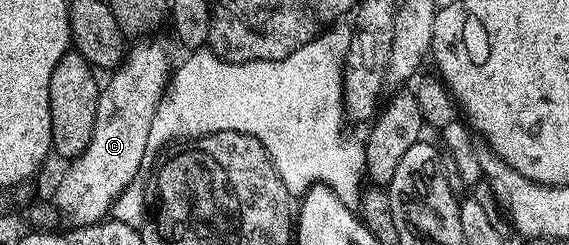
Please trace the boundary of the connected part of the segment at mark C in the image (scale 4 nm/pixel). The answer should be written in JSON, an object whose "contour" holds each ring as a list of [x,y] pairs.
{"contour":[[[145,35],[128,46],[125,59],[121,66],[108,74],[109,82],[100,86],[101,94],[97,100],[95,111],[95,123],[91,131],[91,143],[77,157],[72,158],[69,170],[61,177],[57,185],[57,194],[51,198],[56,212],[61,213],[69,220],[70,226],[94,225],[102,220],[112,210],[113,205],[119,199],[119,195],[127,186],[138,180],[137,172],[145,161],[145,152],[149,149],[151,138],[149,128],[151,119],[155,115],[158,103],[165,96],[165,90],[171,76],[171,64],[169,65],[169,53],[161,41],[156,41],[156,36]]]}

